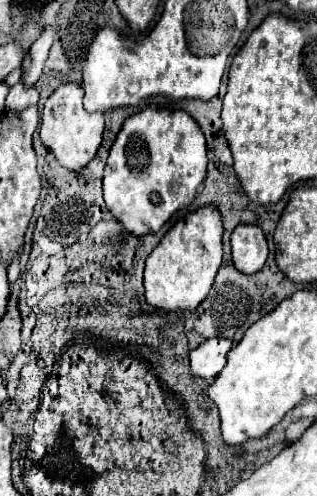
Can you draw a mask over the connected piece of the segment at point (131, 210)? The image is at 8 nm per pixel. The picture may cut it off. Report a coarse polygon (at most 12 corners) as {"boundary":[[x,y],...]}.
{"boundary":[[145,108],[111,146],[103,196],[155,234],[207,176],[183,110]]}

